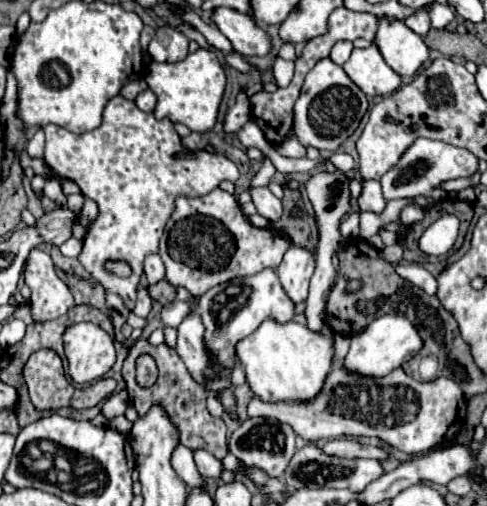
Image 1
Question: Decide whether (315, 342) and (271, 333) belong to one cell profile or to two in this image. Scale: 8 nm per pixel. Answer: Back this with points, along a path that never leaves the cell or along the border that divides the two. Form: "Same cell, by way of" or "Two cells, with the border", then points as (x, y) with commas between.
Same cell, by way of (299, 351)

